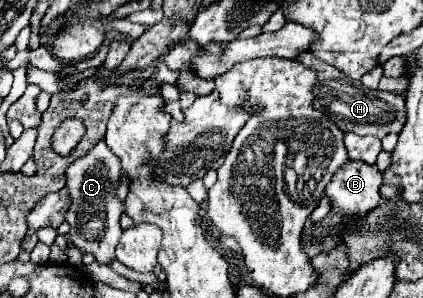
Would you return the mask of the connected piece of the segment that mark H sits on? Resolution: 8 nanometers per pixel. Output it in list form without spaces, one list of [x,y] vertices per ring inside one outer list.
[[[309,51],[301,53],[297,57],[299,63],[303,63],[309,69],[317,71],[317,83],[313,87],[313,109],[321,111],[325,117],[329,117],[343,133],[359,133],[359,135],[375,135],[383,139],[387,133],[399,133],[405,125],[405,99],[395,97],[391,93],[379,93],[365,89],[361,81],[353,81],[345,73],[339,73],[335,67],[327,65],[325,61],[319,61]]]

